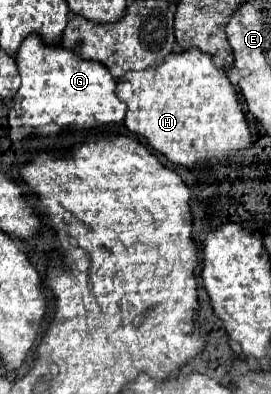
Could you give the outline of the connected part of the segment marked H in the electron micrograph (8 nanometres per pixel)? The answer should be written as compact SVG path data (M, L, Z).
M197 47L187 51L171 51L161 65L147 67L143 71L127 71L117 79L115 93L127 103L125 125L131 133L145 137L147 143L163 153L171 163L193 167L205 159L225 159L233 151L243 151L249 147L249 127L245 113L239 105L235 87L231 85L227 73L215 65L215 57L203 53Z

